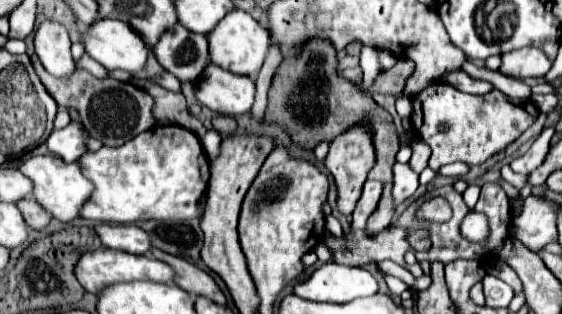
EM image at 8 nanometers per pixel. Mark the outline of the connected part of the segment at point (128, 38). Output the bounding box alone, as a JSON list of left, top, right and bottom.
[82,19,148,73]

